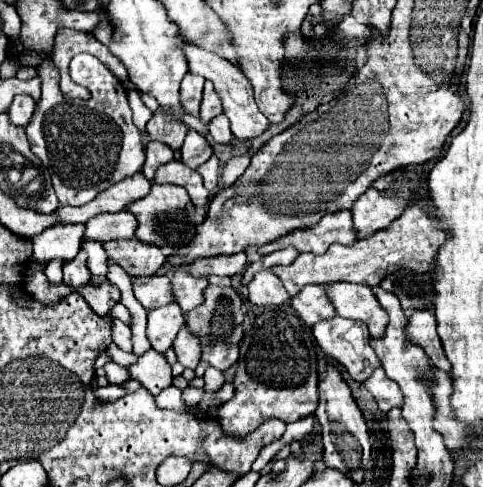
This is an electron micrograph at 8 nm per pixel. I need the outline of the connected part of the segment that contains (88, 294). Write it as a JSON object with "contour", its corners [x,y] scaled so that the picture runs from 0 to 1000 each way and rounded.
{"contour":[[[215,577],[211,585],[182,581],[166,602],[203,647],[219,647],[232,634],[232,626],[248,614],[248,598],[228,577]]]}

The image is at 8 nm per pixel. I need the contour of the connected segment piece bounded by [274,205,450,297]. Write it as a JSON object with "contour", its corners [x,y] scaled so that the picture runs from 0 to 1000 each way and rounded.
{"contour":[[[865,421],[845,425],[812,466],[783,474],[758,491],[737,495],[729,507],[720,503],[683,503],[675,520],[621,520],[605,544],[567,548],[567,561],[584,573],[600,610],[617,606],[629,585],[675,585],[692,577],[720,577],[720,581],[754,581],[754,585],[783,585],[799,565],[841,548],[857,556],[899,556],[903,524],[915,499],[932,491],[932,474],[911,466],[907,446],[890,446],[874,437]]]}

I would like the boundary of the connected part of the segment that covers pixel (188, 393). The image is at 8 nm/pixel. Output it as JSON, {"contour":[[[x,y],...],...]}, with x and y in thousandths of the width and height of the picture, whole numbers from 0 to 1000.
{"contour":[[[385,795],[381,799],[381,823],[389,828],[389,832],[410,832],[414,823],[418,823],[418,815],[422,815],[422,799],[402,799],[402,795]]]}

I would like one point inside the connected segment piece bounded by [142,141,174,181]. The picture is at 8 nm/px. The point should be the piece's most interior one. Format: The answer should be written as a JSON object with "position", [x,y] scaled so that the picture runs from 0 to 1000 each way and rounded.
{"position":[325,316]}

